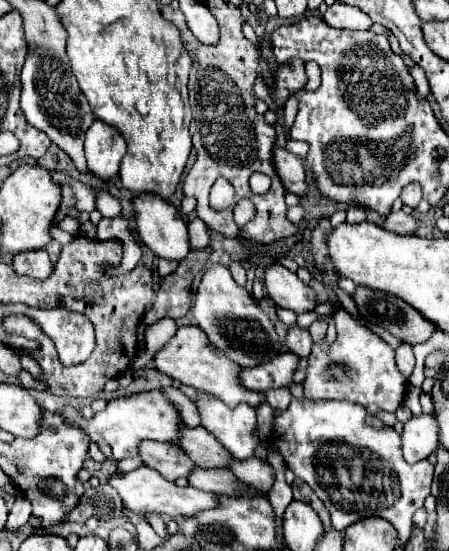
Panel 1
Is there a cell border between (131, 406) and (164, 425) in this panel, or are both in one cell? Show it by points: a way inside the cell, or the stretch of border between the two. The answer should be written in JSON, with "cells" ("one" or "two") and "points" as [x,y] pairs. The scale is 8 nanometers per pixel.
{"cells":"one","points":[[147,418]]}

